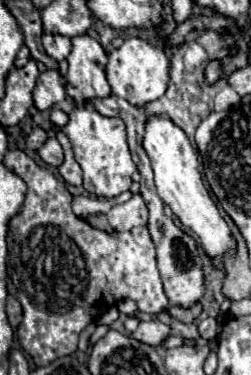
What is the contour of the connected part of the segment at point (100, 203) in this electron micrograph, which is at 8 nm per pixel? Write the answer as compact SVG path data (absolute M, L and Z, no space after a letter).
M130 190L121 193L112 199L97 198L93 196L79 195L73 199L73 213L81 219L93 213L107 213L113 205L124 203L132 197Z

